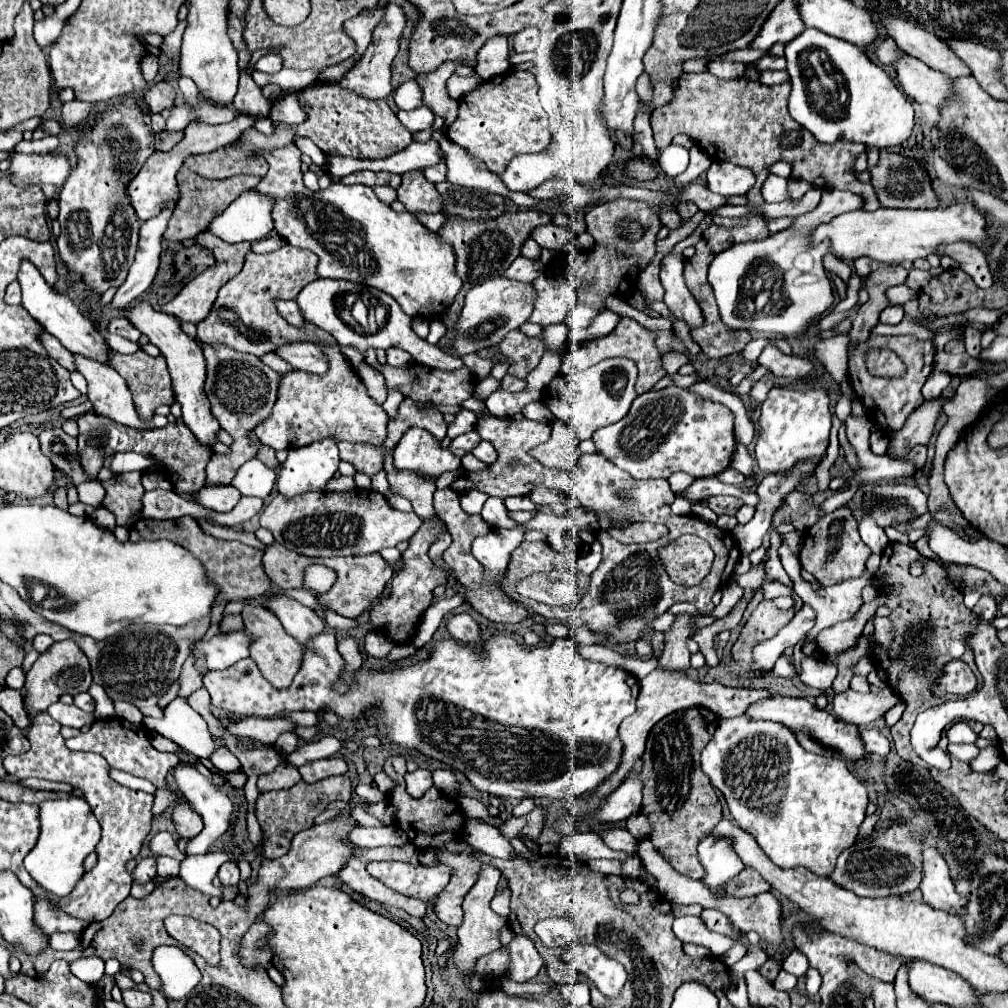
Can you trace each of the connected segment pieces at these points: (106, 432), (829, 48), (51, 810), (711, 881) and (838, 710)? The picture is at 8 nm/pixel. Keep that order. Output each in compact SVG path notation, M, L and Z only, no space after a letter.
M84 413L78 417L78 429L80 429L80 433L78 433L80 463L82 463L84 473L92 479L96 478L103 467L104 459L102 458L112 457L112 455L116 455L116 451L118 453L134 451L134 453L152 457L156 461L156 465L164 473L168 473L176 495L180 495L188 501L194 501L194 491L204 487L204 467L210 457L210 451L208 451L208 447L198 443L196 435L192 435L192 431L182 421L178 421L176 425L168 423L162 429L158 429L158 427L134 429L134 427L124 427L124 425L120 425L108 417L96 415L96 413Z
M804 29L796 39L786 45L784 53L788 61L788 75L792 83L792 93L788 101L788 109L794 121L798 121L804 129L808 129L816 141L820 143L836 143L836 141L850 141L850 143L864 143L868 149L876 147L880 151L902 145L914 129L914 109L908 97L894 85L894 81L874 65L862 49L856 45L830 37L818 29Z
M66 797L40 803L40 837L36 847L24 857L26 871L52 895L66 897L84 875L82 861L94 851L100 839L100 825L82 797Z
M708 833L698 845L698 859L704 867L702 883L706 883L708 889L720 889L720 893L714 893L714 897L728 899L728 881L736 879L744 871L744 863L736 857L730 843L716 841L712 833Z
M890 687L882 689L878 695L856 693L856 691L848 689L842 695L834 695L832 711L844 723L852 723L856 727L866 727L872 721L880 719L896 703L898 703L898 695Z

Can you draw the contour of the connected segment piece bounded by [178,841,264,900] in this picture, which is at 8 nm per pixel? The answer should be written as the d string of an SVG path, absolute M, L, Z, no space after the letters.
M262 841L261 848L256 847L250 853L232 853L232 851L212 851L212 853L204 853L204 855L188 855L182 863L180 863L180 879L186 881L190 887L202 891L202 893L210 893L210 895L218 895L218 898L223 900L223 895L220 895L220 889L212 887L212 879L216 877L218 867L224 861L254 861L258 855L262 853L264 842Z

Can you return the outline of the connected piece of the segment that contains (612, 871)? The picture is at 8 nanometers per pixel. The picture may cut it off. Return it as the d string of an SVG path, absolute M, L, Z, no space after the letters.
M593 859L587 862L588 867L592 869L592 871L596 871L597 873L602 873L603 875L620 875L620 863L617 860L610 859Z

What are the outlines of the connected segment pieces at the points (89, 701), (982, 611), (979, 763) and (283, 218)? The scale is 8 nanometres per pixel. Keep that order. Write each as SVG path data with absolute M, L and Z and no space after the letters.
M78 693L74 695L74 705L86 713L92 713L94 711L94 699L88 695L88 693Z
M983 595L973 611L981 619L993 620L997 614L997 602L992 595Z
M986 747L980 749L980 755L970 763L974 771L992 771L1000 763L1000 749L998 747Z
M294 143L274 151L256 151L270 165L268 175L254 187L274 201L272 219L278 235L300 249L318 255L318 275L364 283L392 295L412 317L444 313L462 281L454 273L454 251L412 215L394 213L380 203L370 187L334 181L328 189L310 191L302 183L300 149Z

